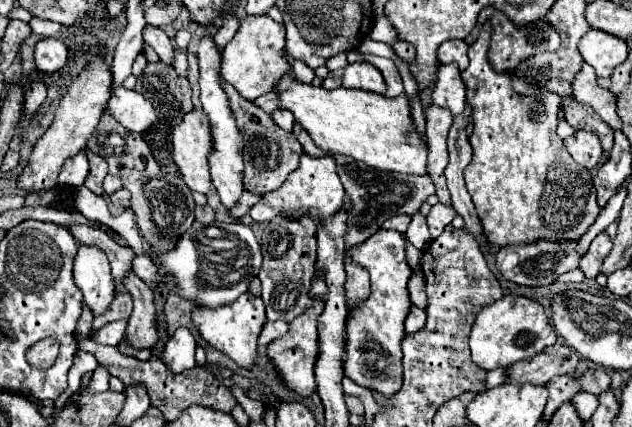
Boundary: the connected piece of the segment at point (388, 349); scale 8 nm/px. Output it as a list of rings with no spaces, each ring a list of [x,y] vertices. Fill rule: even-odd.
[[[378,230],[372,238],[360,244],[360,248],[352,248],[352,260],[360,262],[370,272],[372,294],[364,302],[364,308],[360,308],[360,312],[356,312],[356,316],[352,316],[352,320],[346,322],[348,344],[346,344],[344,374],[358,386],[374,390],[382,396],[392,396],[402,388],[400,344],[406,336],[404,320],[412,306],[406,288],[412,270],[406,262],[404,250],[406,250],[406,238],[398,232],[388,232],[388,230]],[[388,380],[396,380],[394,382],[396,386],[384,386],[390,384]]]

